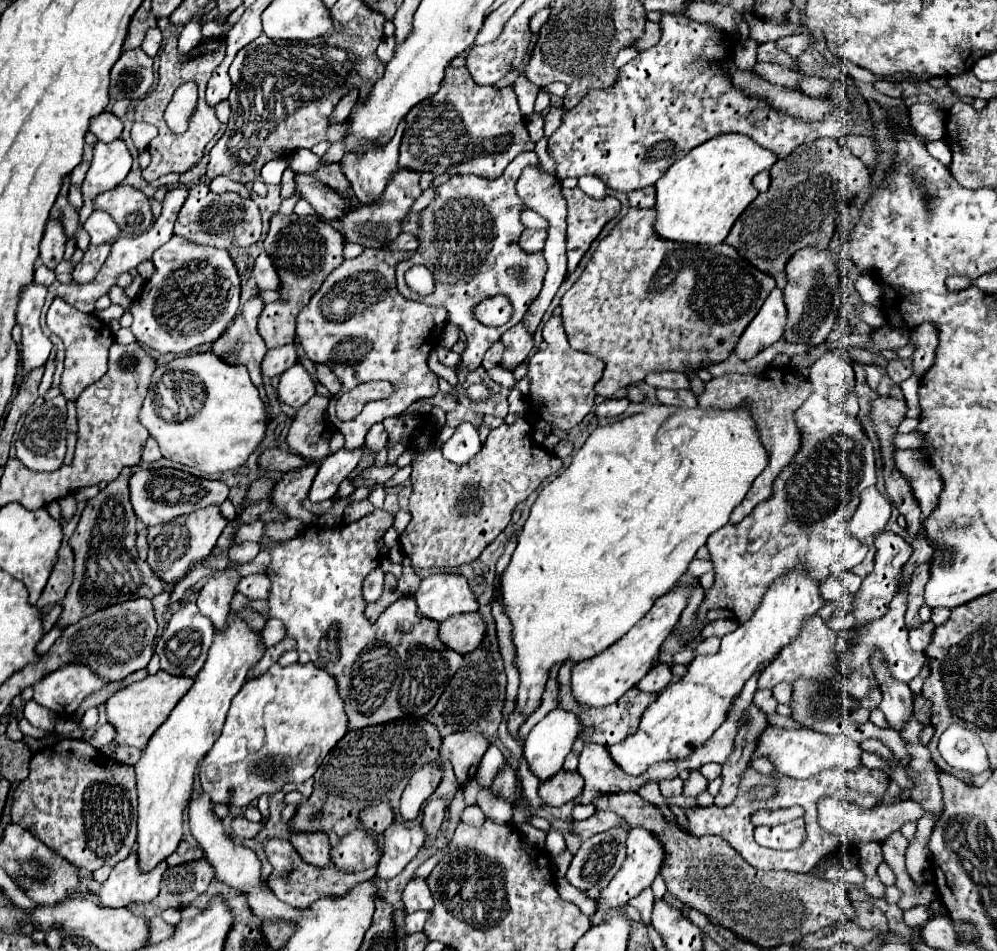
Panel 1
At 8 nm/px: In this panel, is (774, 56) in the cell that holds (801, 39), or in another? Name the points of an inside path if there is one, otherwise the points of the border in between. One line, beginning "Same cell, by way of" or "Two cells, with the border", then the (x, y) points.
Two cells, with the border (775, 41), (775, 44), (778, 46), (779, 50), (784, 50), (785, 52), (787, 52), (787, 54), (790, 54), (793, 58), (797, 59)

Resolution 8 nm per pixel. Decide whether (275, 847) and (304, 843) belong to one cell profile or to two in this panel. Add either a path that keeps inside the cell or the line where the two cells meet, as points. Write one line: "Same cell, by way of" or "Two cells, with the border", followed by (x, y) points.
Two cells, with the border (289, 841), (305, 862), (321, 868), (333, 865)

